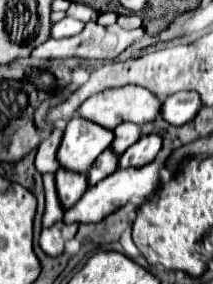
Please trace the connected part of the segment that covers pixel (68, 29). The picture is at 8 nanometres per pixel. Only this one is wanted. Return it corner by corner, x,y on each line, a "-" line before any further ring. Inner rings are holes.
65,17
63,21
59,23
53,23
53,31
51,31
51,37
53,39
63,39
63,37
73,37
77,33
81,33
85,27
83,21
77,21
73,17

